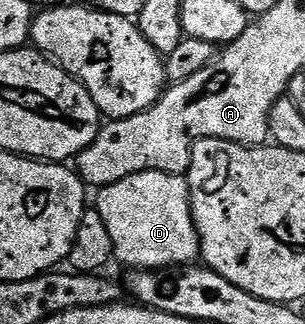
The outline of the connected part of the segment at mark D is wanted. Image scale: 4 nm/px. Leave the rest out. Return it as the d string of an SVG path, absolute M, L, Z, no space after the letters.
M146 171L130 175L113 185L105 185L96 197L95 212L102 215L102 223L110 231L112 252L117 262L133 269L175 269L191 265L201 256L199 231L192 217L192 203L188 182L183 176L162 171Z

